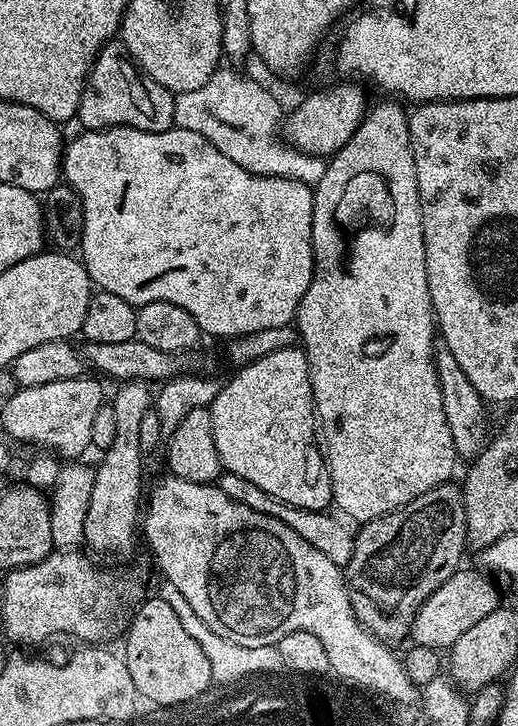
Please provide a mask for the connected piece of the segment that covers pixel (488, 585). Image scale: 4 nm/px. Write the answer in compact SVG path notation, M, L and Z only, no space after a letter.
M461 567L450 579L442 582L442 586L434 590L434 594L426 598L412 622L412 644L430 646L437 650L451 649L452 644L458 642L458 638L462 638L466 630L470 630L470 626L474 626L481 618L486 618L486 614L490 614L495 608L501 607L500 592L495 584L497 581L491 575L473 568Z

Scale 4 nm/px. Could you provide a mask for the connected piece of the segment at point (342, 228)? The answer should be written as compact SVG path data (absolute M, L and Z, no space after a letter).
M384 98L381 104L367 109L364 120L358 130L327 161L326 174L314 186L312 197L312 277L306 294L296 311L294 321L299 343L308 355L308 373L312 383L312 402L316 405L318 432L322 437L322 448L328 477L332 480L332 504L340 507L349 521L367 522L390 514L426 494L439 484L449 483L453 479L452 471L458 465L454 438L450 434L450 422L446 422L446 409L442 406L442 386L436 373L436 350L438 347L438 329L436 317L432 315L432 299L426 274L426 246L422 234L422 210L418 194L418 178L414 170L414 154L410 146L408 129L409 113L404 112L405 105L392 98Z

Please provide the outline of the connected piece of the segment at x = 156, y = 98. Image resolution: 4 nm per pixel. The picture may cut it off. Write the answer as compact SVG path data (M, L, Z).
M109 42L104 45L104 49L96 56L96 61L92 63L92 71L88 74L88 81L84 84L84 93L80 99L80 110L78 113L79 123L84 123L83 127L88 130L103 130L105 128L133 128L134 130L146 130L147 132L165 132L167 128L173 127L174 118L174 96L167 88L162 87L158 82L146 79L140 71L135 60L128 54L128 47L122 42Z

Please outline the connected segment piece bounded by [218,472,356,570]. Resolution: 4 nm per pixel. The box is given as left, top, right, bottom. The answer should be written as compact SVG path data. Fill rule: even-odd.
M224 472L218 483L225 494L234 498L234 502L242 502L242 506L250 506L250 510L258 510L258 514L278 518L278 522L290 526L290 530L294 530L294 534L298 534L298 538L306 538L306 542L310 542L310 546L314 546L314 550L322 550L322 554L326 554L326 558L330 558L330 562L337 564L341 570L350 562L350 554L354 554L356 538L353 529L348 529L349 525L339 515L331 516L331 511L328 510L315 512L298 506L290 506L286 502L274 498L274 494L266 494L266 490L254 486L254 482L246 482L246 478L233 472Z

